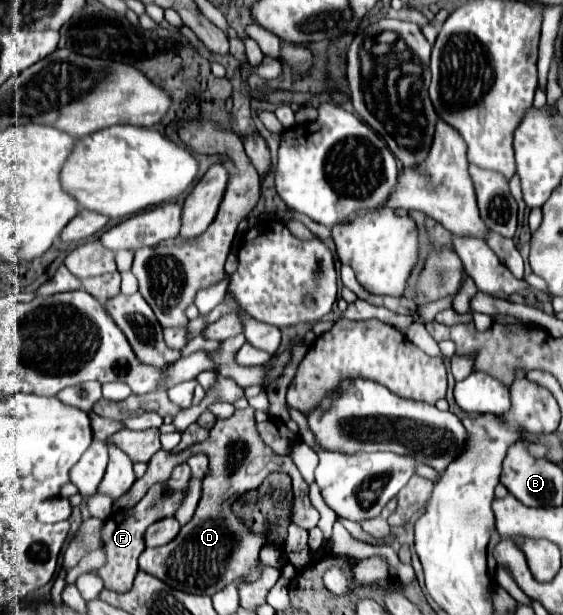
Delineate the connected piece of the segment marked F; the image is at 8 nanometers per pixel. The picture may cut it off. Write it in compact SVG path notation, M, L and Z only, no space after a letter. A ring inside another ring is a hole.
M183 462L179 466L173 468L171 476L167 482L159 482L159 484L153 484L147 494L129 510L125 512L118 512L113 514L102 524L100 528L99 544L97 544L97 550L103 550L105 552L105 558L107 558L107 564L93 570L93 574L101 576L101 580L105 582L105 588L107 590L113 590L113 592L129 592L131 586L133 586L133 578L135 574L139 572L137 568L137 558L139 554L143 552L145 548L145 540L143 540L143 534L145 530L161 520L161 518L167 518L167 516L173 516L177 512L177 506L181 506L181 502L185 500L185 492L187 492L187 486L189 486L189 480L191 480L191 470L189 466Z

